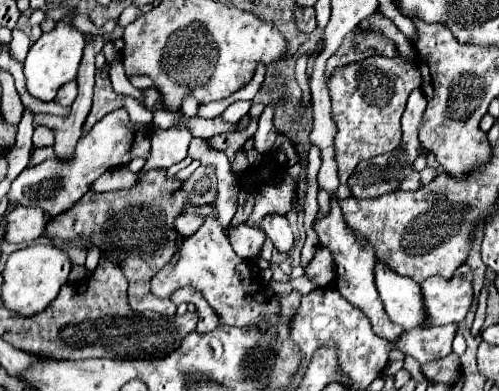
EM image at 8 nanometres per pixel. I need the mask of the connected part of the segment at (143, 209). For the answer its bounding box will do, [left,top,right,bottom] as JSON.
[47,169,215,315]

